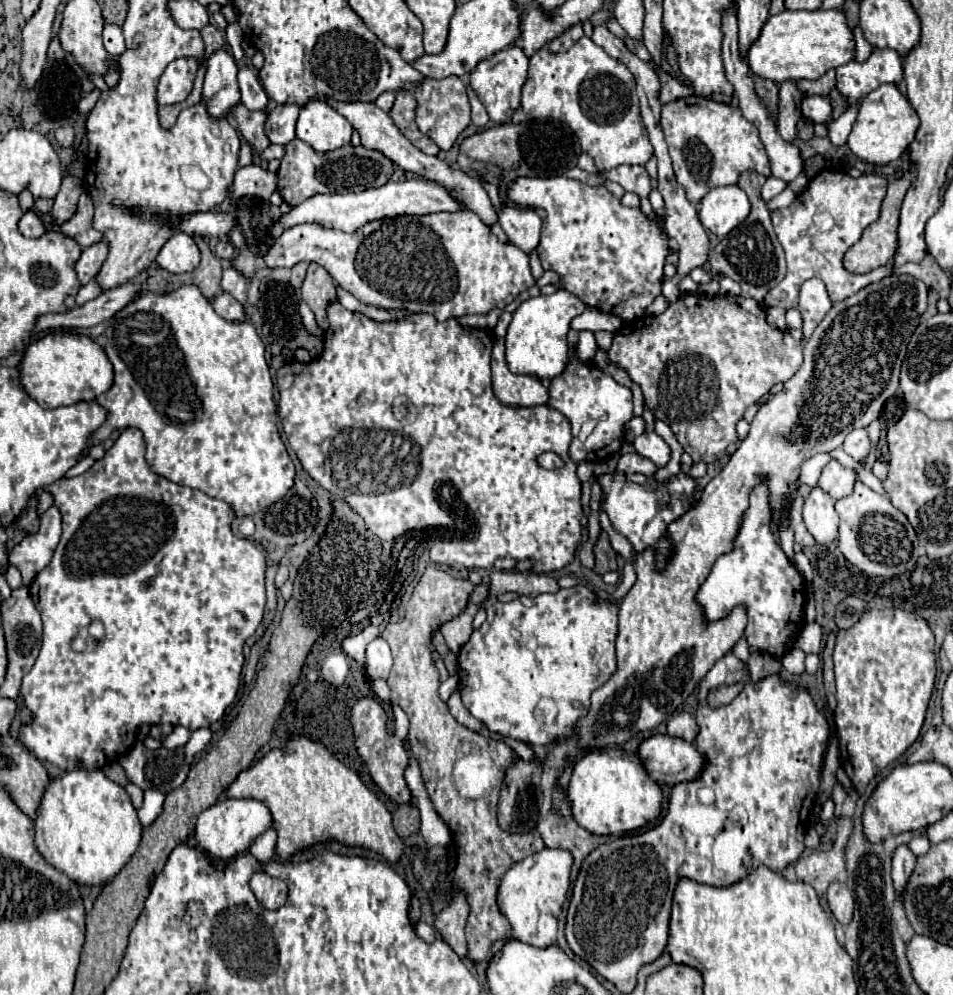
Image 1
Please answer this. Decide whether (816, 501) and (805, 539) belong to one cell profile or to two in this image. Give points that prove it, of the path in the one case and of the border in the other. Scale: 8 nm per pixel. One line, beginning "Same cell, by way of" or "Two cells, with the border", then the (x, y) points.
Two cells, with the border (804, 500), (804, 506), (802, 509), (802, 519), (804, 520), (807, 530), (813, 535), (813, 538), (815, 538), (816, 543)

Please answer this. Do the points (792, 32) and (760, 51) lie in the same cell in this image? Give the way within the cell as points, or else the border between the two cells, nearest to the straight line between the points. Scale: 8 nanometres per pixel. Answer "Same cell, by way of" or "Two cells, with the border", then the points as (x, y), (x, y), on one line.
Same cell, by way of (777, 44)

